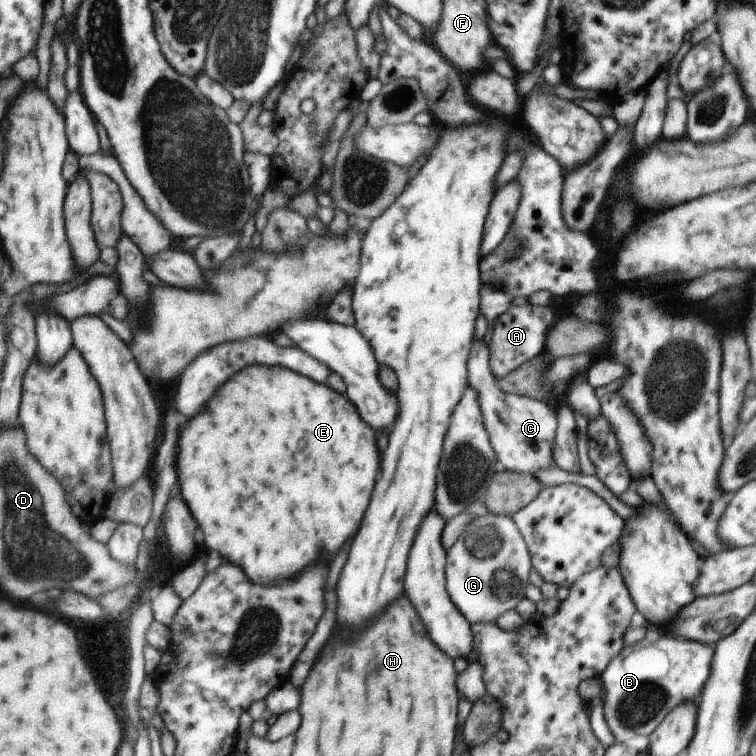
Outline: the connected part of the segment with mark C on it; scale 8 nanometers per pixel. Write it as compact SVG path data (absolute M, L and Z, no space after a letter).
M473 342L473 354L469 354L469 382L478 392L482 421L501 469L533 475L536 470L555 465L552 462L554 407L523 395L504 393L488 367L488 348L484 343Z

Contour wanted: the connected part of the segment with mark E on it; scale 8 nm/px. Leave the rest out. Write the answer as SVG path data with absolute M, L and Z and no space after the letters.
M249 366L241 370L231 382L225 382L221 390L217 390L215 398L205 406L197 418L189 420L181 428L181 440L179 440L179 458L177 458L177 472L181 482L181 492L199 522L199 526L205 530L207 546L211 550L221 552L231 562L241 562L247 576L257 584L271 584L279 578L291 578L297 576L303 568L313 564L319 556L331 556L341 548L341 540L347 532L351 532L357 526L357 520L361 520L363 510L369 504L369 496L377 478L379 470L379 454L375 448L375 434L373 430L357 416L351 402L347 402L341 394L337 394L333 388L325 384L317 384L315 380L297 374L283 366Z

